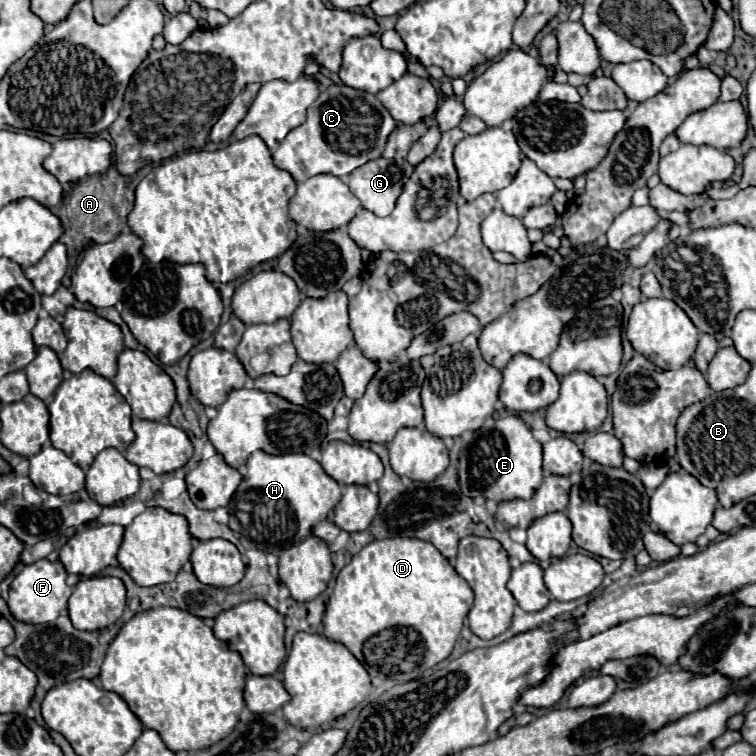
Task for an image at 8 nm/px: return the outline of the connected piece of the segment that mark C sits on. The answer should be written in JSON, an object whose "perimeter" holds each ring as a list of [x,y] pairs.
{"perimeter":[[[332,84],[308,108],[306,122],[288,132],[272,158],[274,164],[290,172],[296,182],[304,182],[316,174],[348,176],[368,160],[380,158],[384,140],[392,128],[396,128],[396,122],[374,94]]]}

